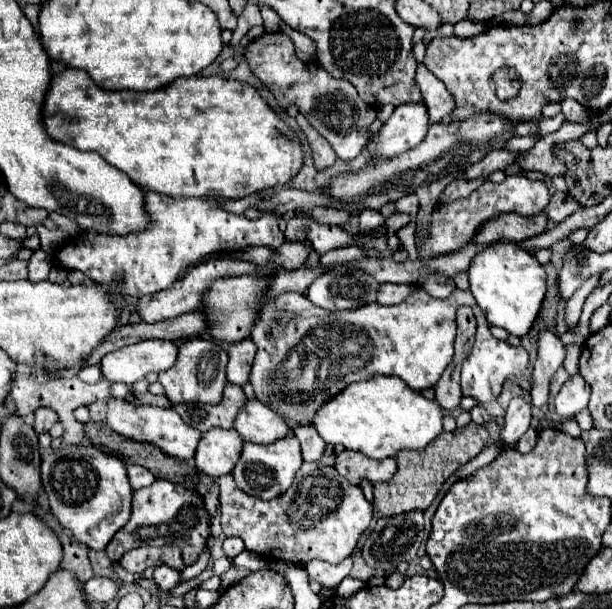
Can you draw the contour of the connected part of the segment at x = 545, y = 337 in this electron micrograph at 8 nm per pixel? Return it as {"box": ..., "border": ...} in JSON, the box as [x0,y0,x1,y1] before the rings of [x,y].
{"box":[530,328,564,408],"border":[[[542,328],[536,340],[536,348],[538,348],[538,358],[534,364],[534,374],[530,378],[532,382],[530,396],[532,396],[532,406],[540,408],[547,404],[548,384],[554,372],[564,362],[564,346],[548,328]]]}

